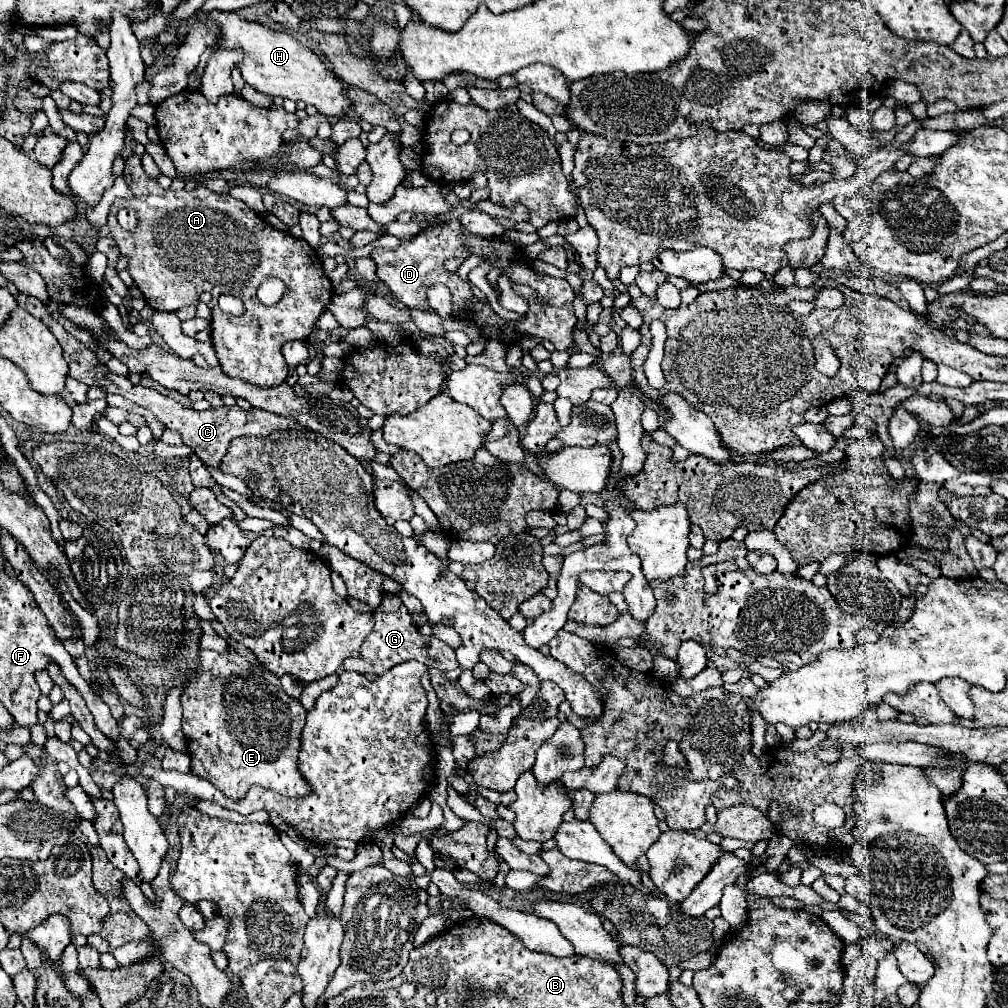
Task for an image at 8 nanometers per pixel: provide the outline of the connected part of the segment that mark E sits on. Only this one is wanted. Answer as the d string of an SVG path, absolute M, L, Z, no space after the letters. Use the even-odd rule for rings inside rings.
M229 648L229 652L225 654L201 650L201 670L197 678L193 678L193 682L183 690L181 708L183 708L181 728L187 738L187 746L193 760L191 772L209 780L221 792L227 792L229 798L239 800L253 784L259 784L263 788L269 788L291 798L311 794L309 784L305 782L297 768L301 730L305 726L307 712L299 704L299 700L293 700L285 694L285 690L279 684L279 678L273 676L271 672L265 672L261 664L251 666L233 648Z

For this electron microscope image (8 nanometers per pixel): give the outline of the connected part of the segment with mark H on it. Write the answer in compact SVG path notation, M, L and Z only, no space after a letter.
M213 12L211 16L217 24L221 24L221 38L217 46L235 48L239 46L245 52L245 60L237 66L249 86L267 96L281 96L289 100L303 100L317 108L323 116L345 116L353 110L353 102L345 94L345 84L339 76L305 44L291 38L285 32L275 32L265 28L259 22L249 22L239 18L237 14Z

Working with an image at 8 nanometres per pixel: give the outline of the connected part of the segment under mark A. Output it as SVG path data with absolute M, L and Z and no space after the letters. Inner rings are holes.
M127 160L123 172L133 200L121 202L121 206L137 212L137 228L133 232L121 230L115 216L109 216L99 235L113 238L121 254L129 256L127 270L145 302L157 312L175 312L184 306L196 305L200 295L209 292L213 296L211 338L221 370L231 378L241 378L263 388L283 384L289 366L285 364L281 346L289 340L307 342L315 320L331 300L333 286L323 272L321 260L315 258L315 250L305 240L271 228L263 216L229 194L215 194L205 186L189 192L163 192L157 180L149 178L143 170L141 174L127 170L131 164L137 168L139 160ZM269 276L281 278L287 286L275 306L265 306L255 296L257 288ZM221 294L239 296L247 312L239 318L227 316L229 324L221 324L221 308L217 306Z

